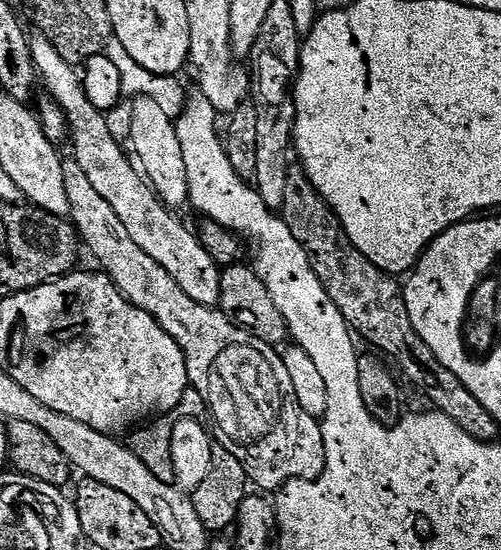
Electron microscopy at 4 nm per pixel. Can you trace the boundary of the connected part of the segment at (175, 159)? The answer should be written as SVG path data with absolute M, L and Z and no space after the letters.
M135 97L132 101L132 135L128 145L144 174L162 204L171 211L178 211L190 200L188 171L184 167L184 155L180 151L180 139L176 135L175 120L169 118L155 100Z

